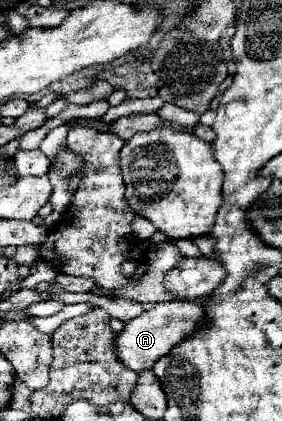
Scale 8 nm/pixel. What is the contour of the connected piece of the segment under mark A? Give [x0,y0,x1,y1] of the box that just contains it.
[114,302,204,372]

